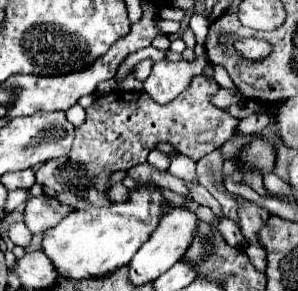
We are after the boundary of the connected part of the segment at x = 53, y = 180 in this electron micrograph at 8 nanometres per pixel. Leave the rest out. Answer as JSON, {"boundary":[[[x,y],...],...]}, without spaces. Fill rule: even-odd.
{"boundary":[[[205,76],[193,78],[189,90],[183,90],[173,102],[157,104],[153,98],[141,92],[113,90],[93,100],[85,110],[85,122],[75,128],[75,140],[69,154],[49,160],[35,172],[37,184],[43,186],[43,194],[59,198],[61,204],[71,210],[85,210],[85,206],[109,206],[109,176],[119,170],[129,170],[147,160],[147,154],[157,148],[159,142],[169,142],[181,154],[195,162],[205,154],[223,146],[231,136],[239,120],[225,114],[209,102],[209,96],[219,90],[219,84]]]}

